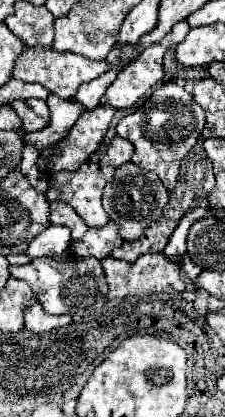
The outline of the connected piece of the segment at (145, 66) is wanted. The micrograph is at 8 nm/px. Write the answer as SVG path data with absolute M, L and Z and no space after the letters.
M180 21L172 27L172 31L158 43L152 43L142 51L142 55L128 63L118 77L108 85L102 103L108 103L116 109L130 109L146 91L152 89L154 83L162 79L162 57L164 51L176 47L184 35L190 31L186 21Z

